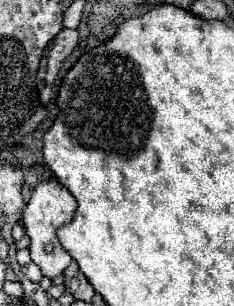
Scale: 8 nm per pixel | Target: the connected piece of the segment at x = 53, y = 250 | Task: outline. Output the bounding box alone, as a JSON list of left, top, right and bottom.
[22,181,76,277]

